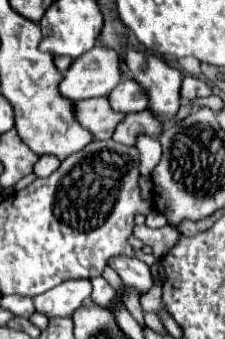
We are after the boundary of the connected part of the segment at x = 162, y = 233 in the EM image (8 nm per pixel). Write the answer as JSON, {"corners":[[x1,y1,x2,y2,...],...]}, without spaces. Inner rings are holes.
{"corners":[[136,226,134,236,140,238,144,244,148,244,156,258,162,258,168,252,168,248,172,248,176,244,178,230,168,228,168,226,158,228,158,230,152,230,148,226]]}

